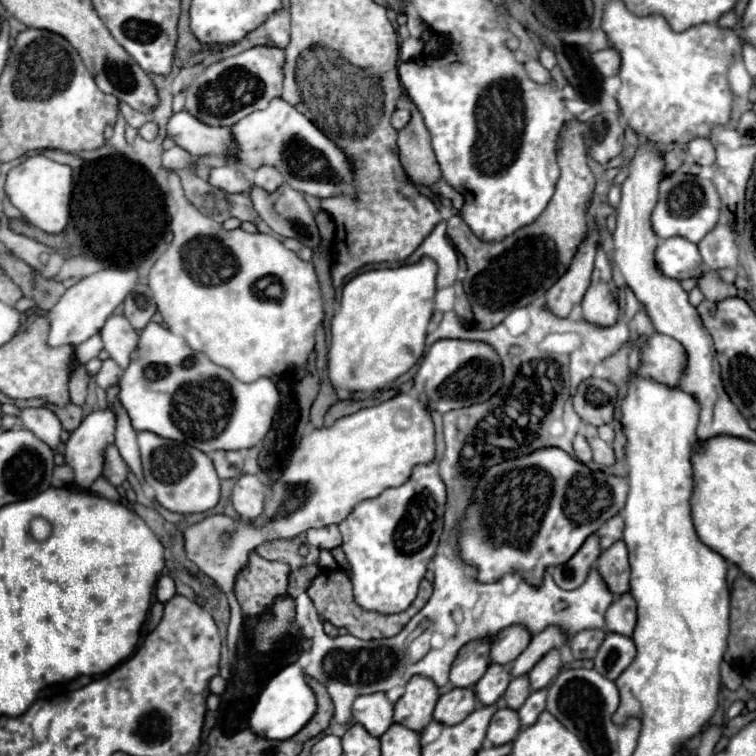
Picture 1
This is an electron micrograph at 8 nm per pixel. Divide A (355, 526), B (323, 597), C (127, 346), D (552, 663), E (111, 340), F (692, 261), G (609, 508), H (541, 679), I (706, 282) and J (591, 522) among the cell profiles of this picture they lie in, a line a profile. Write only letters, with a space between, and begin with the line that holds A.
A
B
C E
D H
F
G J
I

